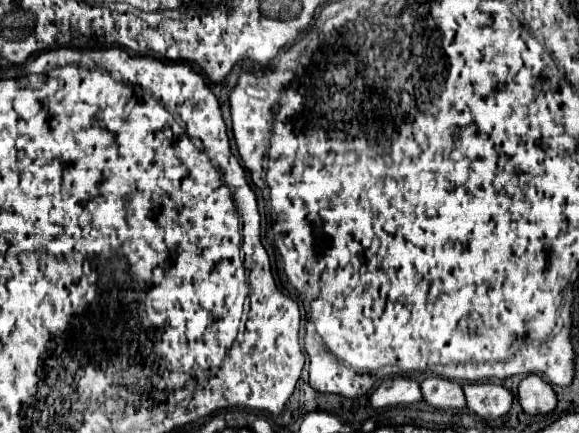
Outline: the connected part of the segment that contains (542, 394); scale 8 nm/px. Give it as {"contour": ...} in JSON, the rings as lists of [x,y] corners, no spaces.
{"contour":[[[528,375],[520,383],[518,401],[528,415],[546,415],[558,405],[554,389],[538,375]]]}

